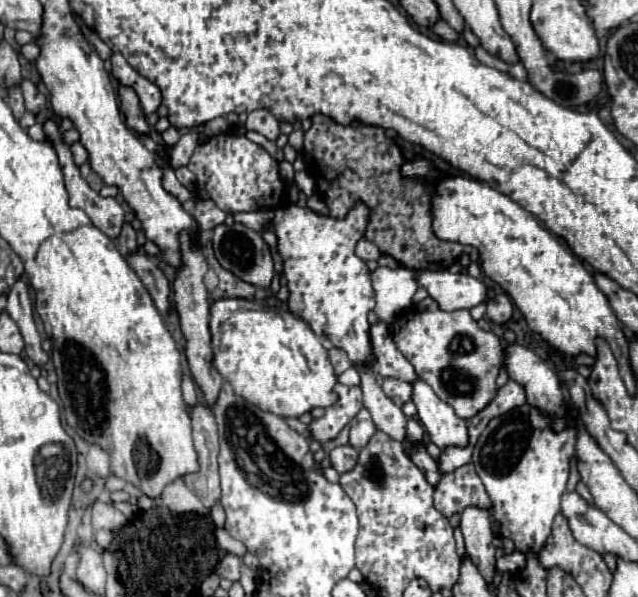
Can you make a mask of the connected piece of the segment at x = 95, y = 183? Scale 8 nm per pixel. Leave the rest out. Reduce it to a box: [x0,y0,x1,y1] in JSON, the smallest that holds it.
[79,163,103,191]

